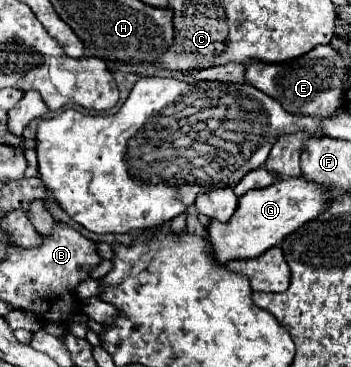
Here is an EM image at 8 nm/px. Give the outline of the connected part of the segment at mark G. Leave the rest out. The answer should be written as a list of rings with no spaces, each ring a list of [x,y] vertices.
[[[281,179],[265,189],[247,191],[237,205],[235,215],[229,223],[209,221],[207,239],[211,243],[213,257],[219,265],[227,265],[233,259],[249,259],[259,257],[281,239],[285,239],[291,231],[297,231],[303,223],[315,219],[321,211],[325,211],[329,203],[329,191],[307,181],[307,179]]]

